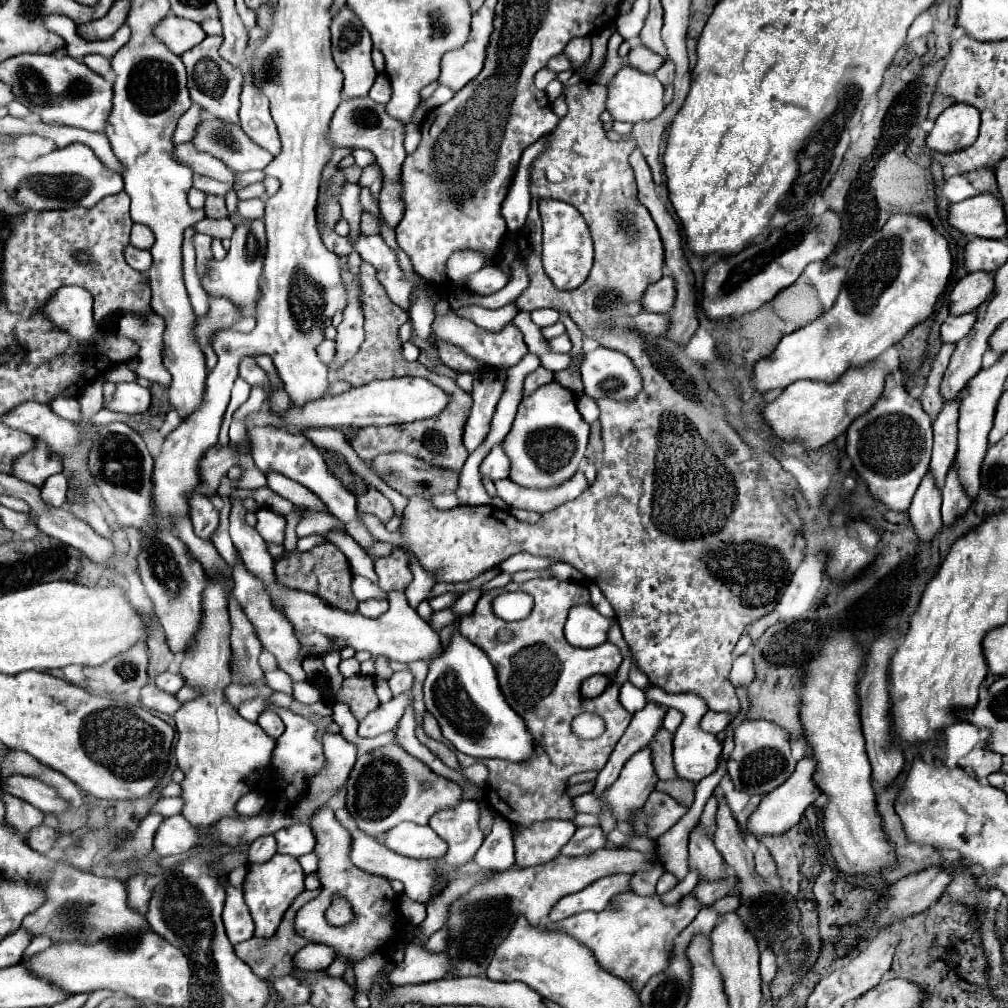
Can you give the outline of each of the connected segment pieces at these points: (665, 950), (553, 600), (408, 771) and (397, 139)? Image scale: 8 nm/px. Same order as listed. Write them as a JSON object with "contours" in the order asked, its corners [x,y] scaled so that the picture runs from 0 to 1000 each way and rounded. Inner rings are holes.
{"contours":[[[[630,885],[612,887],[606,893],[606,899],[598,905],[576,905],[557,915],[547,915],[555,923],[561,923],[576,937],[588,942],[592,954],[602,964],[618,970],[630,984],[638,982],[638,978],[662,958],[662,950],[666,950],[666,938],[670,938],[670,931],[684,915],[691,909],[695,897],[688,887],[678,889],[670,897],[658,897],[654,887],[634,889]]],[[[543,573],[543,575],[525,575],[519,579],[505,577],[501,583],[489,583],[479,587],[471,605],[455,615],[455,627],[475,641],[487,655],[499,690],[505,700],[521,714],[523,722],[531,732],[531,750],[523,756],[511,758],[503,754],[475,754],[463,748],[453,748],[457,762],[463,762],[471,756],[479,756],[485,762],[485,786],[483,796],[499,808],[499,812],[515,817],[527,817],[533,813],[566,813],[570,804],[566,802],[566,792],[561,788],[563,772],[572,766],[596,764],[610,738],[622,724],[628,708],[622,706],[614,698],[614,679],[610,677],[610,669],[616,661],[616,647],[610,639],[600,637],[592,643],[578,645],[566,641],[559,631],[559,617],[564,609],[566,601],[584,597],[584,585],[578,579],[570,579],[564,575]],[[505,585],[519,585],[531,593],[531,601],[525,613],[515,617],[499,617],[487,605],[487,595]],[[495,623],[509,625],[509,635],[497,639],[491,629]],[[590,669],[598,669],[606,673],[602,685],[588,692],[578,694],[574,690],[574,679]],[[588,706],[598,712],[600,726],[594,732],[578,734],[566,724],[566,716],[572,708]]],[[[392,738],[356,748],[344,772],[342,784],[346,808],[350,810],[354,819],[368,829],[380,829],[380,825],[402,813],[424,817],[432,806],[451,802],[457,796],[459,788],[459,784],[451,776],[432,768],[416,752],[408,750]]],[[[352,97],[352,99],[340,99],[338,105],[332,109],[330,121],[328,121],[328,131],[326,137],[330,141],[330,145],[354,145],[354,147],[362,147],[368,149],[374,157],[374,163],[378,167],[378,171],[382,173],[380,179],[380,188],[376,194],[376,208],[378,208],[378,216],[386,226],[392,226],[396,222],[396,218],[400,216],[400,200],[398,200],[398,163],[404,155],[402,147],[400,147],[400,139],[402,139],[402,125],[400,121],[392,121],[392,117],[388,117],[382,109],[380,103],[370,101],[368,97]]]]}

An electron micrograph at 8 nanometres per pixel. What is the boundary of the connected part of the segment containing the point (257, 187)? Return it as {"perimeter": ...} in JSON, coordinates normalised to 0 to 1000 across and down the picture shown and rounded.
{"perimeter":[[[253,182],[237,188],[234,192],[237,198],[242,198],[258,195],[262,191],[263,186],[261,185],[261,182]]]}

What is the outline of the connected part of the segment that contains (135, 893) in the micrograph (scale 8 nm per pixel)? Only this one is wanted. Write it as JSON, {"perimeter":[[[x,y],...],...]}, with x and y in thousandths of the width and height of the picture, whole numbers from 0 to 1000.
{"perimeter":[[[134,867],[124,875],[124,879],[126,879],[126,897],[134,901],[134,905],[144,909],[148,903],[150,887],[152,887],[152,883],[146,879],[146,869]]]}

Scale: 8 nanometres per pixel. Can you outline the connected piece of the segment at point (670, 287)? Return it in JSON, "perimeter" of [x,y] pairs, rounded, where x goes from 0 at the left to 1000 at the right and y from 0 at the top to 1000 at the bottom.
{"perimeter":[[[666,274],[646,282],[638,294],[638,306],[642,310],[664,310],[670,302],[670,280]]]}

